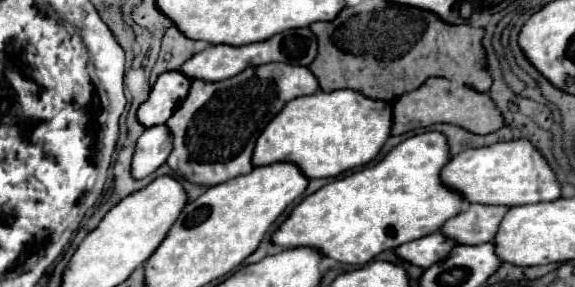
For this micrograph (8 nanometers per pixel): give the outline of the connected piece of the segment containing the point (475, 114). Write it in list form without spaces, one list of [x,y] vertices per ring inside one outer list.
[[[430,77],[418,89],[396,99],[392,135],[402,135],[418,127],[430,127],[434,123],[456,123],[472,133],[486,135],[502,129],[504,117],[488,93],[480,93],[464,83],[456,83],[446,77]]]

